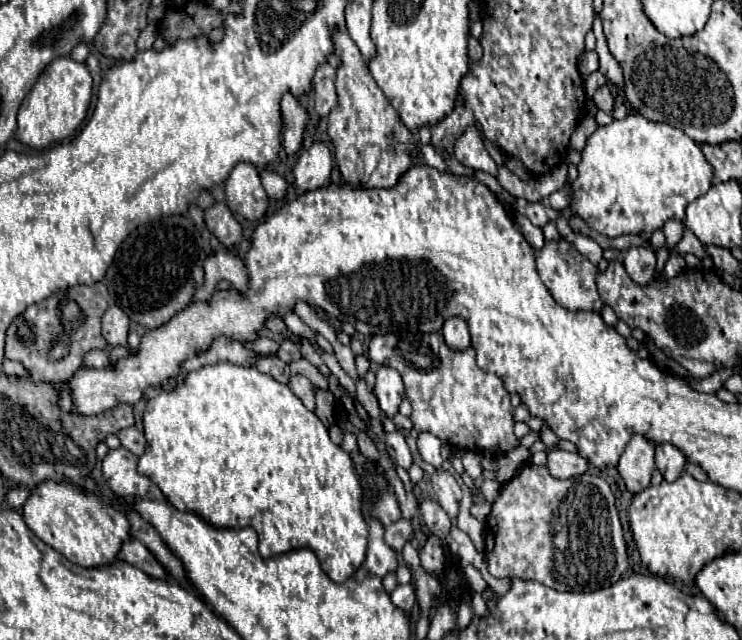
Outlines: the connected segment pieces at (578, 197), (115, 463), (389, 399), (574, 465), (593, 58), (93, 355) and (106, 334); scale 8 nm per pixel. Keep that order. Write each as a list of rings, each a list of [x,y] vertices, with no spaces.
[[[629,114],[627,118],[613,120],[607,126],[599,126],[587,138],[585,148],[581,150],[577,172],[577,180],[573,180],[571,186],[563,186],[561,190],[553,192],[545,200],[545,204],[555,210],[571,210],[573,214],[577,212],[577,216],[581,216],[593,230],[611,238],[621,234],[651,234],[663,228],[667,218],[683,220],[687,204],[705,194],[711,188],[713,178],[713,168],[703,158],[703,152],[695,140],[669,124],[651,122],[641,114]]]
[[[123,446],[109,450],[103,458],[103,478],[107,486],[115,492],[115,496],[123,498],[165,500],[159,486],[155,486],[149,478],[137,474],[137,460],[139,458]]]
[[[381,366],[377,370],[377,382],[375,382],[375,394],[379,398],[379,404],[381,404],[381,410],[393,418],[399,410],[399,404],[403,400],[403,380],[401,380],[401,374],[395,370],[395,368],[389,368],[389,366]]]
[[[551,448],[547,452],[547,468],[553,478],[573,478],[587,472],[589,462],[575,452],[565,452],[559,448]]]
[[[593,50],[593,52],[583,52],[581,56],[579,56],[579,72],[581,72],[581,76],[583,78],[587,78],[591,72],[595,72],[599,68],[599,56],[597,56],[597,52]]]
[[[91,350],[85,358],[83,358],[85,366],[95,366],[95,368],[105,368],[107,364],[107,352],[103,350]]]
[[[111,304],[103,314],[103,338],[111,346],[127,346],[127,334],[129,334],[127,314],[119,306]]]

